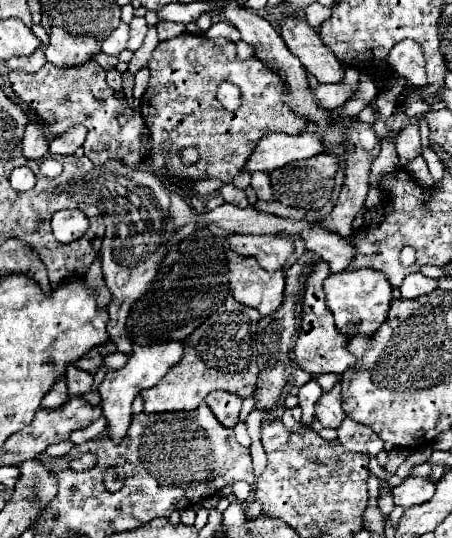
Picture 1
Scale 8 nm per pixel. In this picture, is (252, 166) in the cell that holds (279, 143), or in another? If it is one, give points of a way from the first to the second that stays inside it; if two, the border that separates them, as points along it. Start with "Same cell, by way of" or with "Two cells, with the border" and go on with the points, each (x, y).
Same cell, by way of (267, 158)

